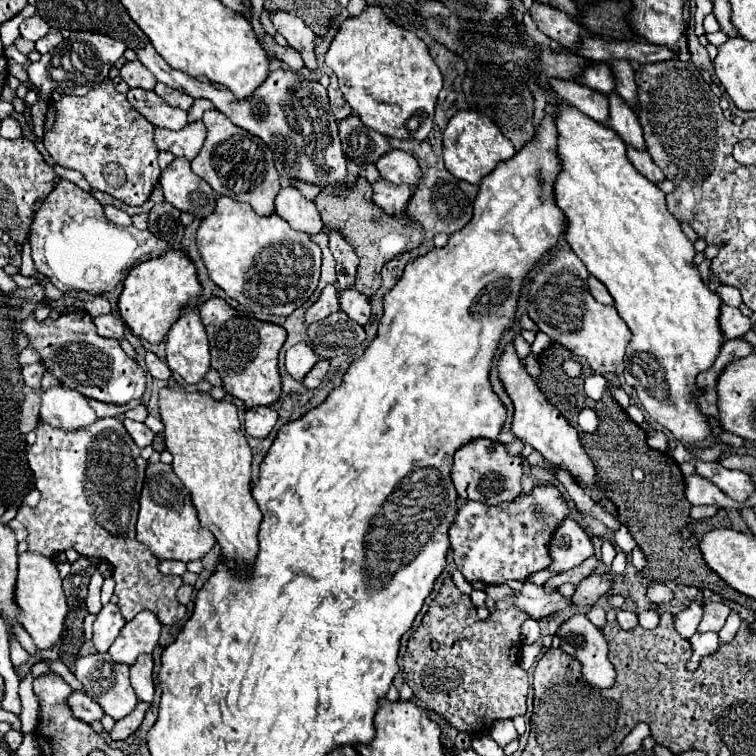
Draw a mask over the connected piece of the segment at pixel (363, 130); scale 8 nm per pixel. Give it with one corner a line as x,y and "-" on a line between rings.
349,116
339,124
339,138
345,156
359,168
375,164
383,154
391,152
387,138
371,128
367,128
357,116

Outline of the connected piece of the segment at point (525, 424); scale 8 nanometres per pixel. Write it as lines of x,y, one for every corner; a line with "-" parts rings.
507,344
503,354
499,356
499,380
505,388
505,392
509,394
511,402
513,402
513,424
511,424
511,432
515,438
531,444
537,452
541,452
541,456
545,460
549,460
551,464
555,464
557,468
569,470
573,476
577,476
581,482
585,482
591,490
599,490
597,482
595,482
595,466
589,460
589,456
585,454
577,430
573,426
567,424
567,420
559,414
559,410
543,396
543,392
537,388
535,380
529,376
529,372
525,370
523,362
519,360
513,344

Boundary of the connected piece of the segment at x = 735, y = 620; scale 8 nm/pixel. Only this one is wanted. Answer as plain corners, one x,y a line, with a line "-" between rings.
731,612
729,618
727,618
727,622
725,622
725,626
723,626
723,630
719,632
719,642
721,642
721,644
729,644
729,642
735,638
735,634
737,634
739,624
741,624
739,616
737,616
735,612

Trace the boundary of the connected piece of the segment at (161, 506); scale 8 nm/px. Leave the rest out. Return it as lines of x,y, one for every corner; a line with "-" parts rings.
157,462
147,466
139,504
141,510
137,520
137,540
149,546
159,560
191,562
203,558
215,546
215,536
201,526
189,490
175,476
171,464

